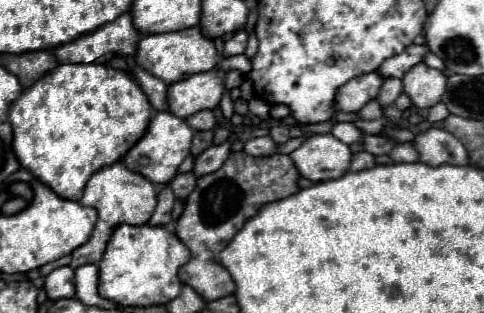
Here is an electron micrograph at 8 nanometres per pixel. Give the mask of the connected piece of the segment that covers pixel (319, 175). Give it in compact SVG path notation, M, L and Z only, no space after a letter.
M331 133L309 137L291 153L295 167L311 181L329 181L341 177L351 163L351 149Z

